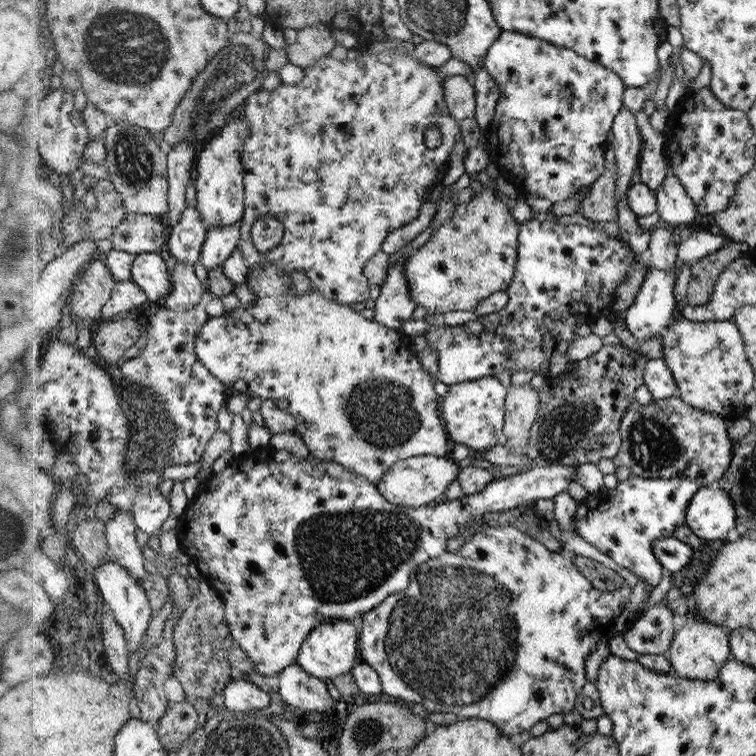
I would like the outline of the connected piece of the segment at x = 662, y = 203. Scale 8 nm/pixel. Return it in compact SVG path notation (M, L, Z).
M671 167L662 186L655 190L655 194L659 195L660 218L667 223L667 226L687 228L696 218L693 200L686 194L680 180L673 176Z

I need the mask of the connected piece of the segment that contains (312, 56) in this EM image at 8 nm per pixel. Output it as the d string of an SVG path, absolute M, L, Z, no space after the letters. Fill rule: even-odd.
M320 22L298 30L296 41L287 45L285 51L289 62L305 70L314 61L328 55L334 46L332 32Z

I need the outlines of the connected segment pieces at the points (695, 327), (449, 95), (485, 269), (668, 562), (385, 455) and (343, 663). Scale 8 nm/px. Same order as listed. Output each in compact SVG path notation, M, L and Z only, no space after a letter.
M677 313L672 324L662 332L662 351L664 351L662 358L667 362L675 382L679 385L677 395L684 402L697 409L720 414L721 417L740 417L746 414L747 406L744 403L744 398L754 388L755 368L747 357L742 332L733 319L697 324Z
M453 75L448 76L443 85L451 116L457 121L475 118L477 103L473 82L464 75Z
M483 185L482 191L474 194L470 202L456 205L454 209L454 215L446 221L446 223L440 223L438 230L430 236L430 240L418 248L416 254L410 256L407 262L407 278L409 279L409 285L411 286L412 298L417 303L417 313L419 316L429 314L446 314L446 312L454 312L454 310L475 310L476 306L484 300L484 298L490 297L492 294L498 292L499 294L504 293L508 286L515 278L515 270L518 265L518 248L519 248L519 233L521 225L514 219L510 208L500 202L498 198L494 198L494 192L490 188Z
M674 536L656 540L654 551L664 570L670 573L683 572L694 554L694 548Z
M274 264L258 266L249 273L248 286L252 292L258 296L254 304L245 308L240 306L236 310L228 310L220 317L211 317L211 321L203 327L200 338L197 342L197 353L200 360L204 362L211 372L226 386L236 388L238 392L246 394L252 398L260 396L265 400L276 400L276 398L286 398L288 400L288 412L296 417L296 429L293 431L300 435L304 444L309 449L309 454L317 460L332 460L346 467L356 474L363 475L372 483L377 483L386 476L386 472L398 461L410 457L422 457L424 455L446 456L448 450L448 438L442 428L440 416L438 416L438 394L434 392L434 377L420 365L420 353L416 352L416 346L412 346L413 337L405 336L399 329L392 329L384 326L383 323L374 322L367 319L360 312L354 310L352 306L341 305L332 299L324 298L318 292L306 292L306 294L296 294L292 278L288 274L280 274L280 270Z
M346 619L324 621L324 624L318 625L312 629L310 637L307 638L299 651L297 662L308 674L325 680L330 680L346 674L358 654L358 630L352 624L352 621Z

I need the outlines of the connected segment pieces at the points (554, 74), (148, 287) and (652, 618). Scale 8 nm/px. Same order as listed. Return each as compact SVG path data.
M501 31L494 39L484 58L484 68L501 90L495 118L484 130L490 165L499 167L500 176L514 184L522 195L530 193L552 204L574 197L578 188L593 184L602 176L608 144L604 140L615 124L612 120L622 109L622 92L626 88L615 71L575 50L510 31Z
M160 252L138 255L132 279L146 290L150 302L158 302L172 292L173 277L170 276L170 266Z
M665 597L662 602L649 608L647 613L640 615L632 629L622 634L622 638L628 648L640 655L666 655L673 638L673 620L674 614Z

